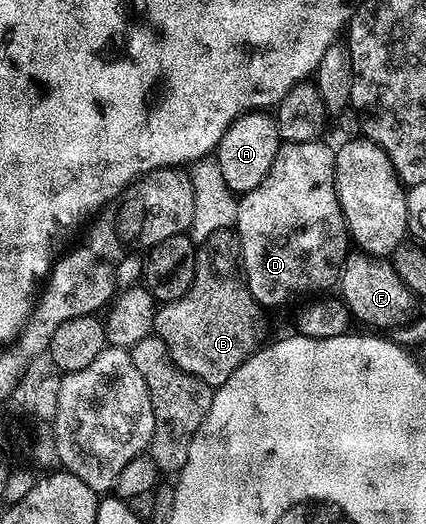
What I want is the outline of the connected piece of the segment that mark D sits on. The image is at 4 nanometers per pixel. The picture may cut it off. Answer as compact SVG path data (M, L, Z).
M322 139L284 143L269 174L253 190L238 197L235 228L239 238L241 267L253 298L264 309L279 308L302 292L323 294L339 282L343 261L349 255L349 233L335 193L335 153Z

